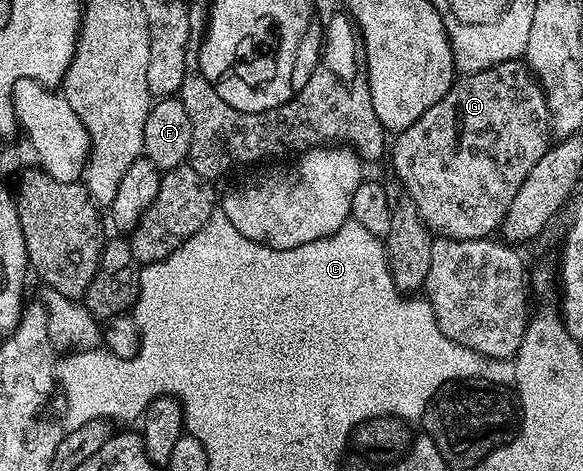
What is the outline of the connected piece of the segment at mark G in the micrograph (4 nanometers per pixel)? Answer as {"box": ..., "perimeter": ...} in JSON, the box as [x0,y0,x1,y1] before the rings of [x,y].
{"box":[392,59,552,239],"perimeter":[[[513,59],[504,61],[500,65],[492,65],[488,69],[480,69],[471,75],[459,74],[448,89],[448,93],[444,93],[444,97],[440,97],[440,101],[436,101],[436,105],[432,105],[432,109],[428,109],[428,113],[424,113],[424,117],[420,117],[412,125],[408,125],[408,129],[397,132],[395,139],[398,140],[395,143],[393,140],[392,143],[393,174],[404,185],[404,189],[408,189],[412,201],[416,201],[416,209],[420,209],[420,217],[426,222],[426,226],[430,228],[431,232],[443,239],[488,239],[501,228],[502,222],[506,220],[506,214],[512,201],[516,198],[516,193],[520,190],[520,185],[524,185],[524,177],[528,177],[528,173],[532,173],[532,165],[536,165],[536,161],[540,161],[540,157],[544,157],[546,150],[552,146],[550,110],[546,94],[543,93],[542,86],[538,84],[538,80],[530,68],[522,59]]]}

